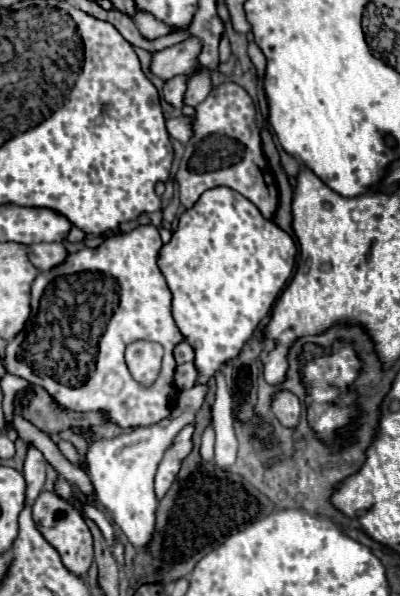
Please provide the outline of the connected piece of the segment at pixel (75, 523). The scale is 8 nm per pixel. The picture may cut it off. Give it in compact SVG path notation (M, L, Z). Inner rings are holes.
M42 491L38 495L38 499L34 501L34 505L32 505L32 517L34 517L34 523L36 523L38 531L60 553L60 557L66 563L66 567L70 571L74 571L76 575L86 577L88 567L90 567L90 563L94 559L94 551L92 551L92 535L90 535L90 529L84 523L84 519L78 513L78 509L74 505L70 505L66 499L58 497L56 493Z

